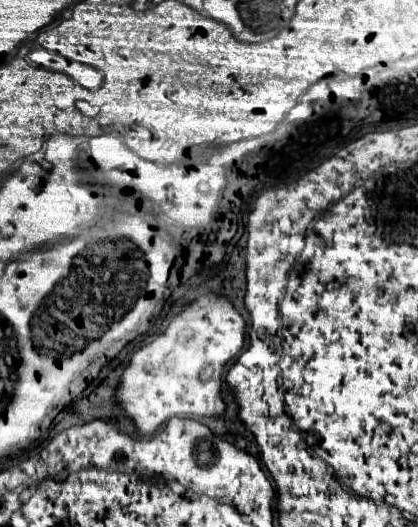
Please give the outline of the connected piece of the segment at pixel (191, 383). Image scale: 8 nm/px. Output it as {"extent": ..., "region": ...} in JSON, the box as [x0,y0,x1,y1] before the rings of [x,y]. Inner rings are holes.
{"extent":[116,295,244,435],"region":[[[202,295],[176,315],[168,329],[150,343],[135,349],[116,399],[134,419],[142,435],[152,435],[170,417],[222,415],[222,367],[244,345],[244,319],[228,299]]]}

